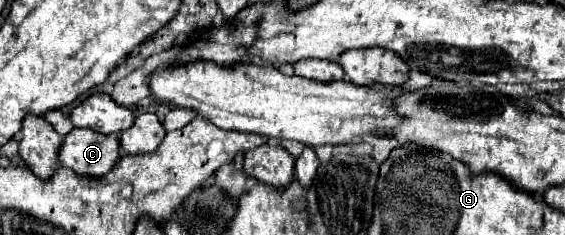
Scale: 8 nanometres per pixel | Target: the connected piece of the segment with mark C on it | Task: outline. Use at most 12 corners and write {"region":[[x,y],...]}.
{"region":[[73,129],[63,167],[103,177],[121,157],[119,137]]}

